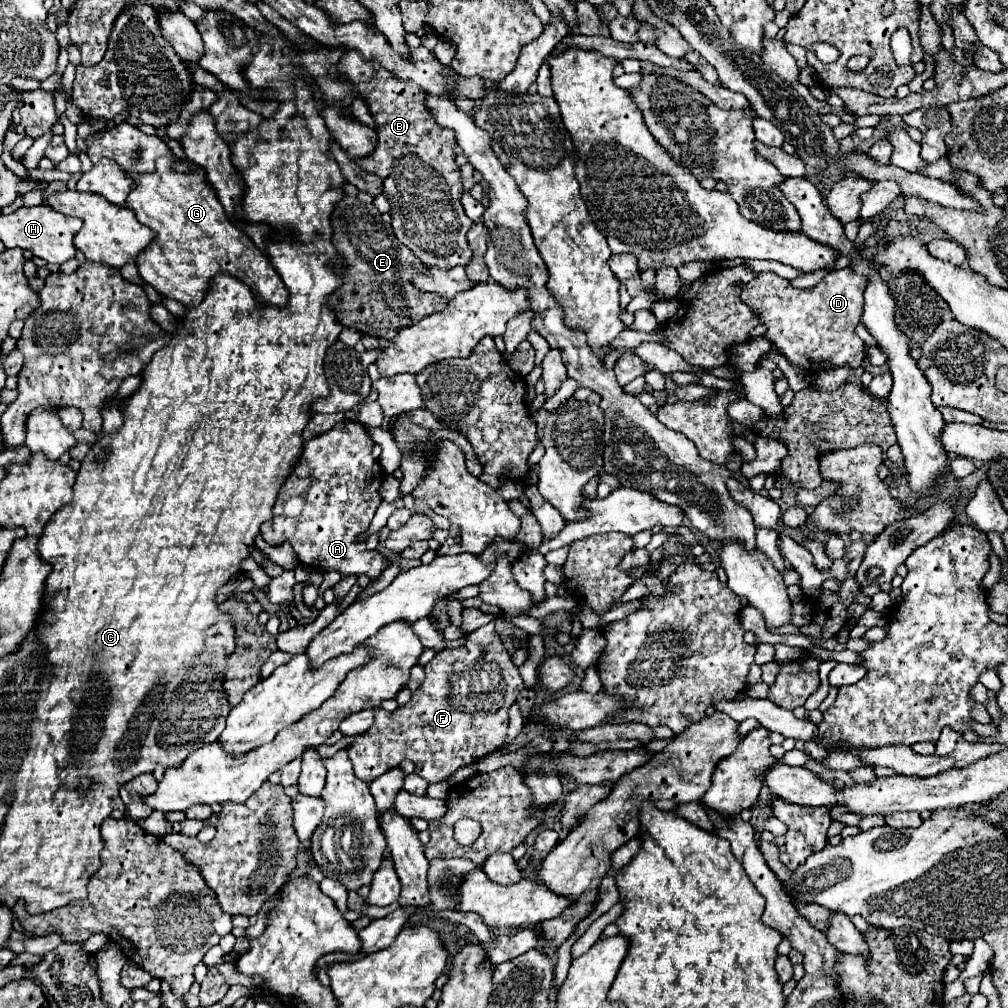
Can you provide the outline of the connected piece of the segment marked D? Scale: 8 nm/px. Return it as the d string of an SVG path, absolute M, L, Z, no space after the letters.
M852 268L832 272L832 276L826 276L812 290L798 290L774 272L760 272L752 284L744 286L740 300L750 308L760 310L760 322L768 326L766 338L782 350L792 366L814 372L842 364L862 366L866 346L856 336L854 328L864 310L866 286L868 280L858 276Z

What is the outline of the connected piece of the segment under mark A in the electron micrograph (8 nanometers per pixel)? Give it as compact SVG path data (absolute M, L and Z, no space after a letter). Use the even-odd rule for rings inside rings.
M344 420L332 430L308 440L304 444L304 460L278 494L272 522L260 528L262 538L270 546L290 542L298 562L314 570L336 570L342 576L368 576L370 582L376 582L388 568L388 560L378 550L368 550L366 544L358 540L358 536L368 530L382 502L378 488L384 474L380 462L372 458L372 448L374 442L366 428L352 420ZM306 476L310 478L308 490Z

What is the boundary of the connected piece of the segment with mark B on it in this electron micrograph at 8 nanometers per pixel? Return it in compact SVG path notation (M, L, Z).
M348 50L342 54L338 70L360 90L378 124L376 150L364 160L356 160L356 164L382 178L384 196L392 204L390 214L396 238L428 266L466 266L472 260L472 250L466 240L472 220L460 204L464 188L454 154L454 132L440 128L432 120L420 88L410 82L400 82L392 72L382 70L376 60L364 60L360 52Z

